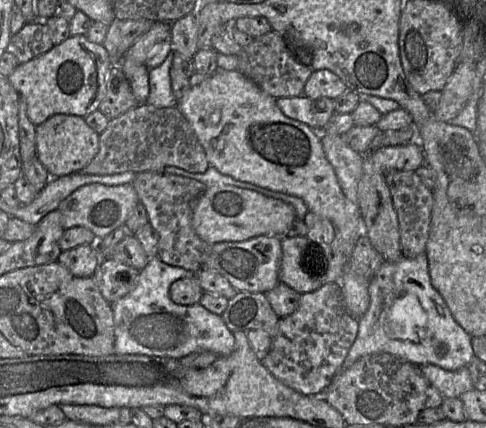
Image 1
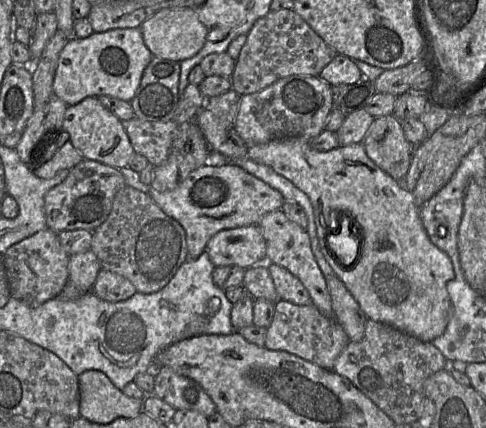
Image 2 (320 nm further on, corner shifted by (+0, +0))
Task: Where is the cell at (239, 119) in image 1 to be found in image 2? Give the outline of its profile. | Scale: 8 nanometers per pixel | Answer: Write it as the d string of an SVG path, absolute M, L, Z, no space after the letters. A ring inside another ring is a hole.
M294 137L249 146L247 156L256 163L271 167L308 195L320 250L368 320L393 326L424 342L432 342L444 333L451 312L447 284L455 277L452 261L427 235L420 218L422 206L417 206L413 195L367 156L362 143L316 151L310 147L309 139ZM343 228L352 233L357 244L357 252L350 259L336 250L337 259L331 254L330 244L334 245L334 235Z

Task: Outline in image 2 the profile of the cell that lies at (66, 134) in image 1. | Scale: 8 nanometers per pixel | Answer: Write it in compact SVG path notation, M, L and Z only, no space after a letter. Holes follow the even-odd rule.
M87 97L81 102L68 106L60 128L69 134L69 141L83 156L102 164L121 169L127 167L135 153L122 123L114 114L106 109L97 97Z

